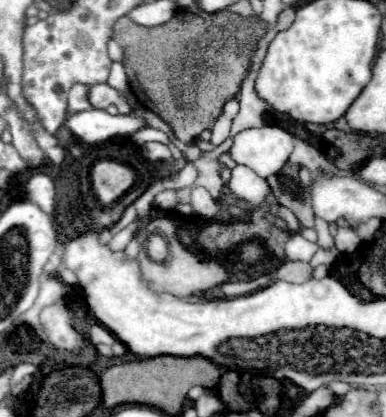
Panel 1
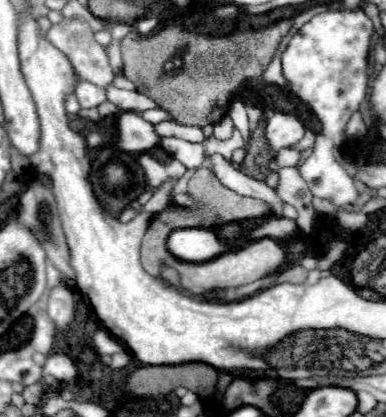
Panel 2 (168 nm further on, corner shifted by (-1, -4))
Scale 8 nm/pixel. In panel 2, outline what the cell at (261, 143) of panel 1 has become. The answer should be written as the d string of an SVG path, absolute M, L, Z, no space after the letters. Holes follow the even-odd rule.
M273 113L265 127L265 137L267 137L269 151L273 153L273 157L281 149L295 147L303 139L303 133L305 133L303 123L297 117L287 115L287 113Z

